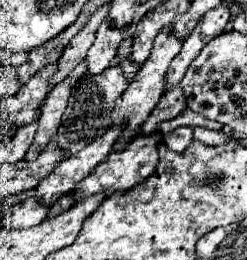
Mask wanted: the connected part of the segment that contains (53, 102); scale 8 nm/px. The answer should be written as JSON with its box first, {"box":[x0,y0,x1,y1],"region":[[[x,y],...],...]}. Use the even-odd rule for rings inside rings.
{"box":[24,63,86,161],"region":[[[80,63],[74,73],[70,73],[62,83],[54,85],[50,89],[50,93],[46,95],[42,107],[40,107],[40,119],[38,119],[38,131],[36,131],[36,137],[34,137],[34,143],[30,145],[24,161],[34,161],[40,151],[52,141],[56,129],[58,129],[58,121],[66,109],[66,103],[68,103],[68,97],[70,97],[70,91],[74,87],[74,83],[78,81],[78,77],[82,77],[86,73],[86,65]]]}

